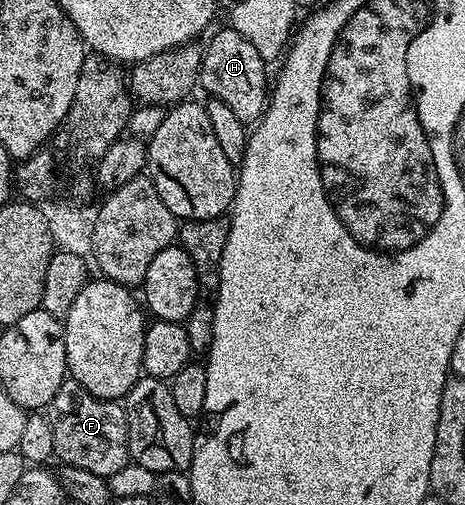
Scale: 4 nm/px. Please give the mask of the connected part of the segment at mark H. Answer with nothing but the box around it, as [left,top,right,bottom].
[199,26,267,126]

